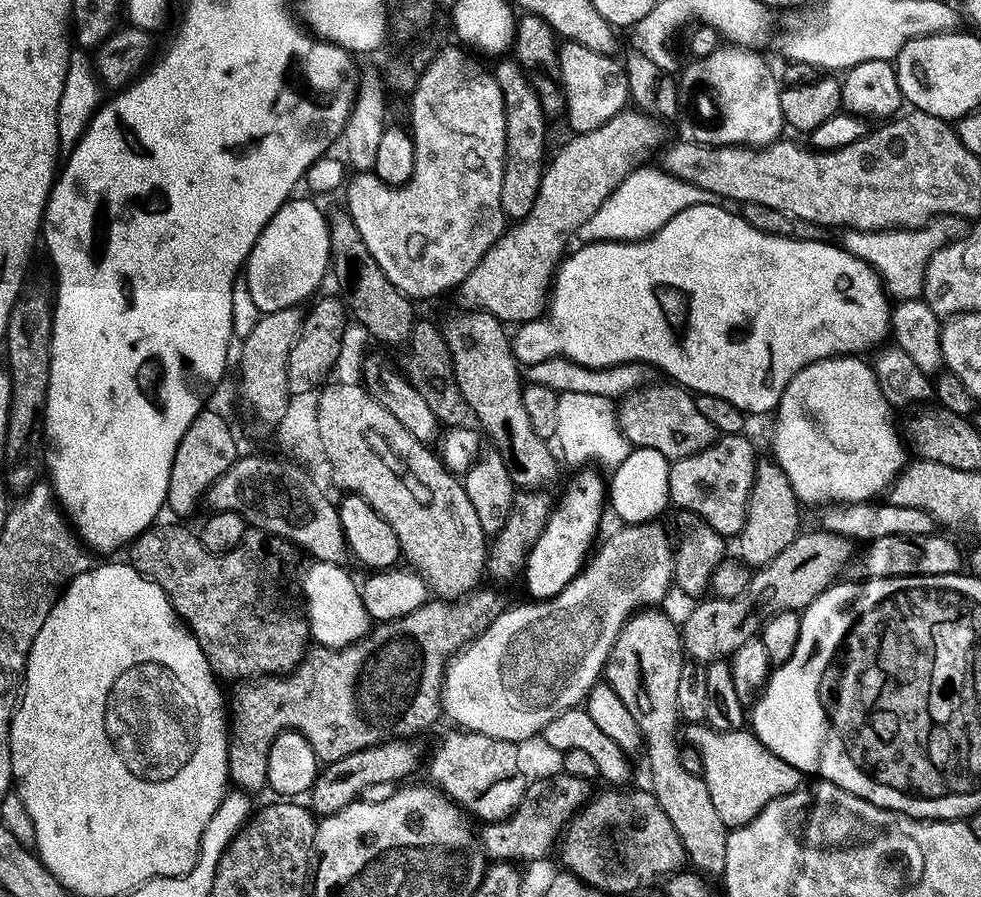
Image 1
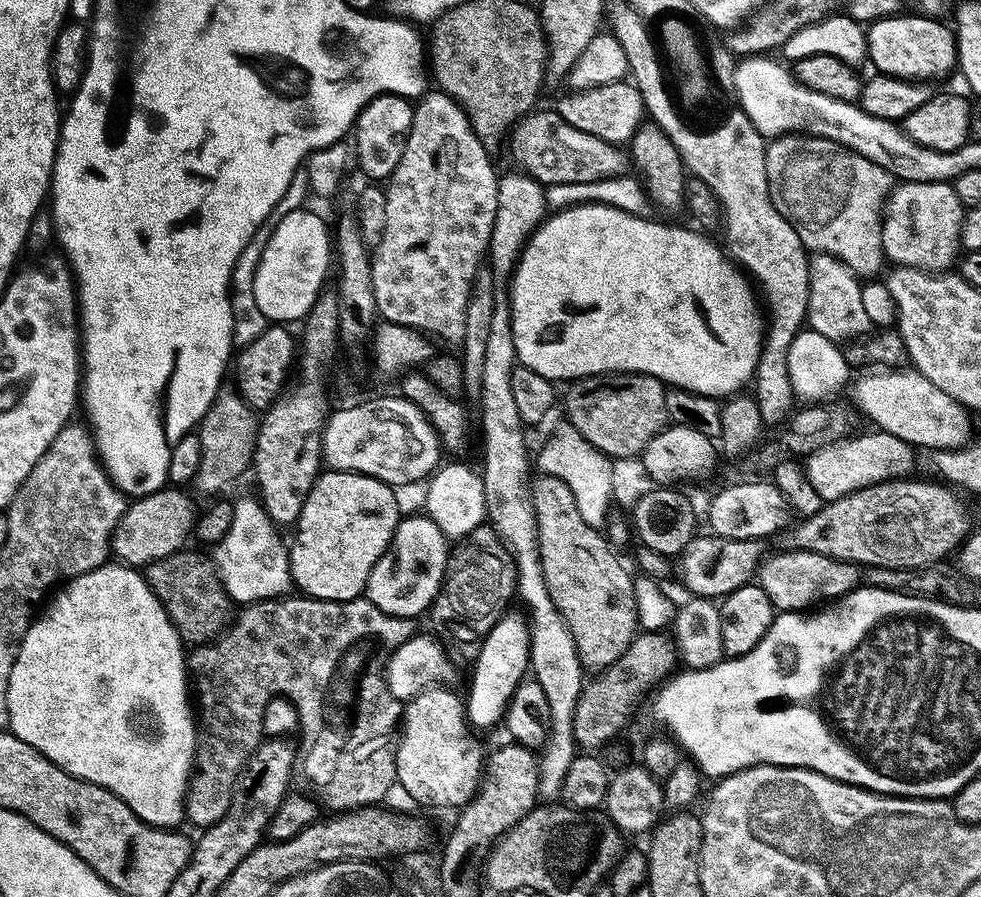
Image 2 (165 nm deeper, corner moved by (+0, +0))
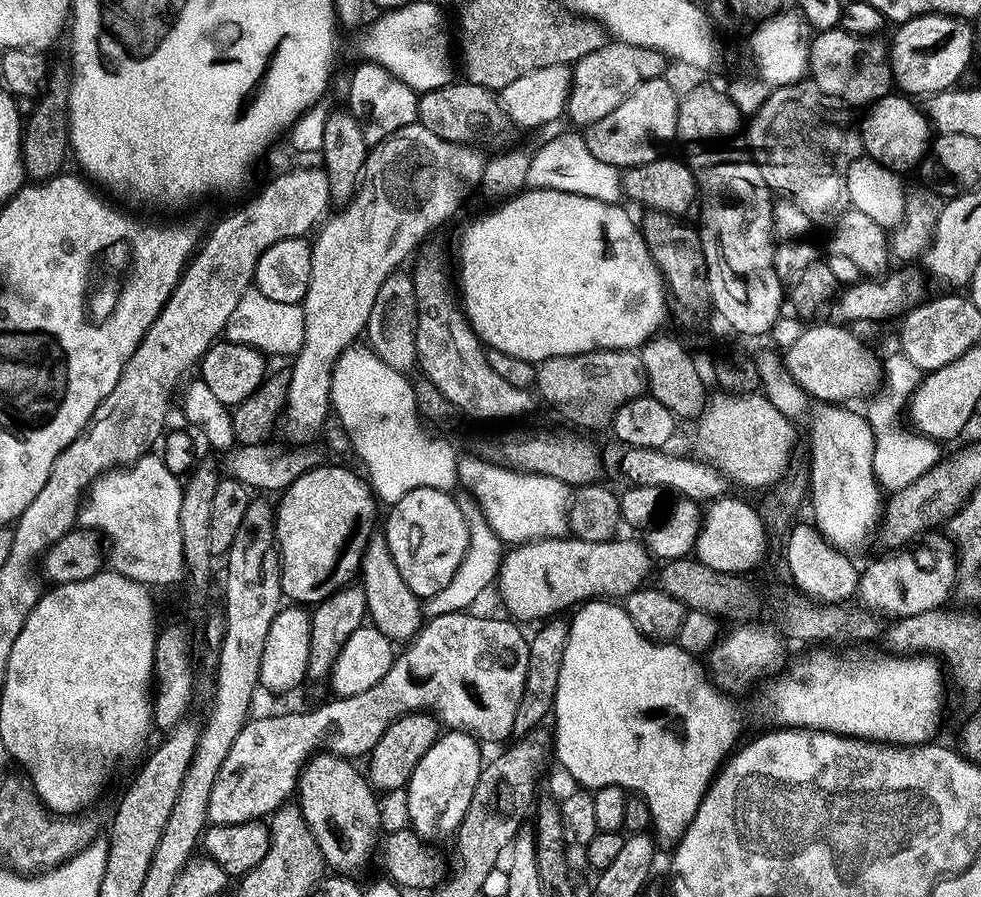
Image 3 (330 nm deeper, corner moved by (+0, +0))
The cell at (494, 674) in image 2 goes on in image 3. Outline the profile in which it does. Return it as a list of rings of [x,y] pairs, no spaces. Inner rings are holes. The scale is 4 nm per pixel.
[[[448,730],[436,737],[434,746],[422,754],[422,762],[414,766],[414,774],[408,780],[406,793],[408,792],[408,820],[413,832],[428,842],[440,840],[443,836],[451,837],[463,821],[467,808],[470,806],[471,798],[478,784],[479,774],[482,769],[480,760],[480,748],[477,737],[470,732]]]

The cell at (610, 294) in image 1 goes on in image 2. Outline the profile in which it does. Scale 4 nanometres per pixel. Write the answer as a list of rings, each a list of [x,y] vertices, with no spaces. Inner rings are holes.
[[[602,203],[575,204],[572,207],[553,211],[544,223],[533,232],[524,253],[516,264],[510,281],[510,303],[512,305],[512,329],[516,359],[521,365],[537,371],[553,382],[579,380],[585,374],[602,376],[609,370],[613,372],[641,372],[658,378],[664,385],[682,388],[685,392],[696,392],[699,396],[731,398],[741,391],[744,383],[756,375],[756,364],[760,361],[760,350],[764,343],[766,320],[760,317],[762,304],[756,301],[757,289],[753,281],[738,267],[728,254],[716,260],[704,276],[704,237],[700,230],[691,232],[676,224],[663,224],[660,220],[647,220],[648,216],[628,213],[612,205]]]

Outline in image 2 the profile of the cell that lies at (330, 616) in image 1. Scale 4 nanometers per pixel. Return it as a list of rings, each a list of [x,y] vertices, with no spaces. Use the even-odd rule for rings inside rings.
[[[253,493],[244,494],[233,501],[232,509],[234,519],[229,533],[210,550],[210,559],[216,568],[216,575],[223,583],[228,596],[243,606],[287,595],[294,584],[290,550],[285,540],[283,542],[274,532],[276,526],[266,514],[262,502]]]

